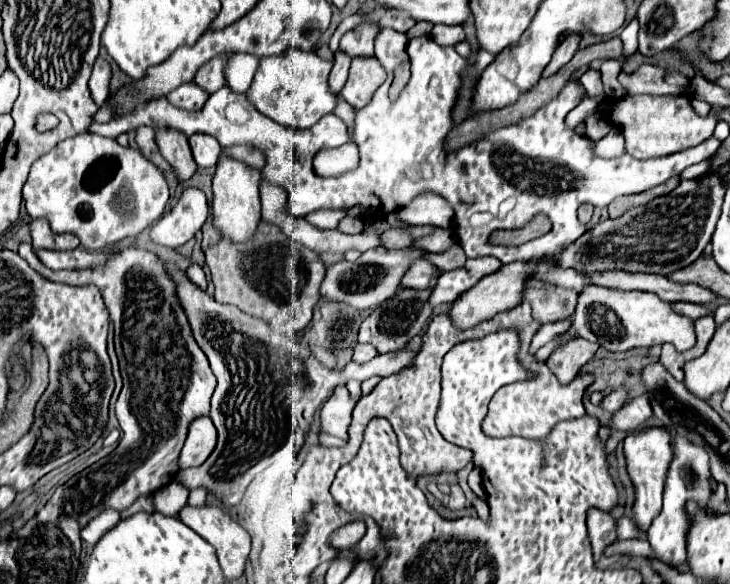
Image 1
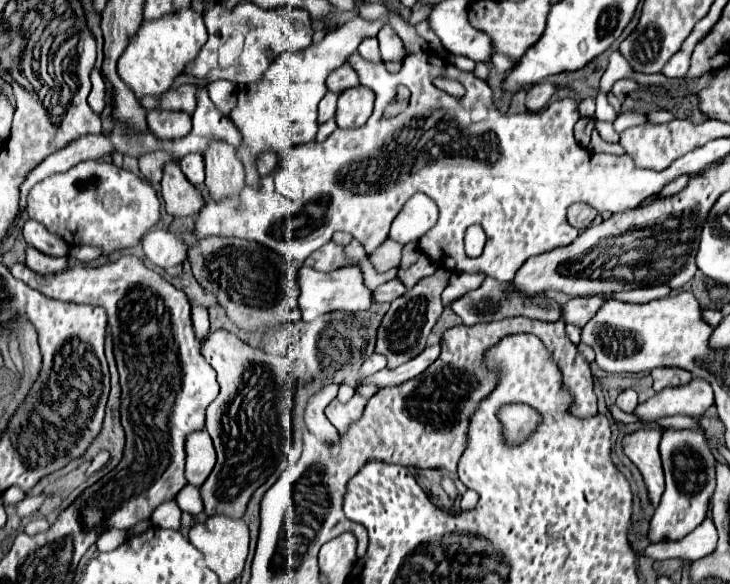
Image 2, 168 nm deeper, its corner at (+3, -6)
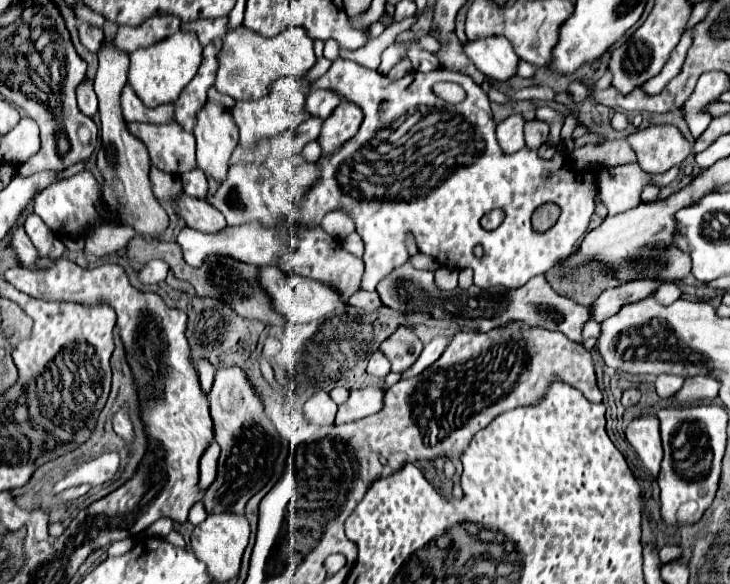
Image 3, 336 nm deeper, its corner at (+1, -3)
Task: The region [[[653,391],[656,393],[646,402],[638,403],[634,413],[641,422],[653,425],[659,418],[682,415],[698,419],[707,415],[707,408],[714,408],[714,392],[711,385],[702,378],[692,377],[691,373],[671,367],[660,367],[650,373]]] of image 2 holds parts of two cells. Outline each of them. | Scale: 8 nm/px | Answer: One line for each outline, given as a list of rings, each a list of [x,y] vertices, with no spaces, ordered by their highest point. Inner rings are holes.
[[[660,367],[650,373],[655,393],[668,387],[682,386],[692,380],[692,374],[685,370],[671,367]]]
[[[692,377],[692,380],[688,384],[665,388],[654,394],[653,397],[649,398],[646,402],[638,403],[634,413],[641,422],[653,425],[654,421],[659,418],[677,414],[698,419],[698,417],[708,414],[708,411],[705,411],[707,408],[710,408],[711,410],[714,408],[713,389],[711,389],[711,385],[704,381],[704,379]]]

